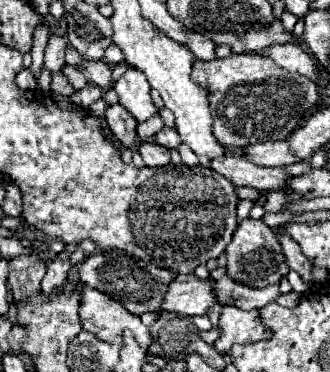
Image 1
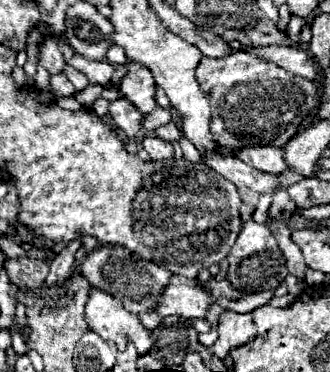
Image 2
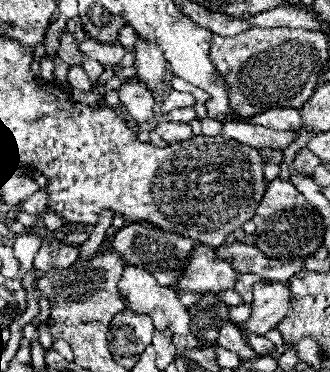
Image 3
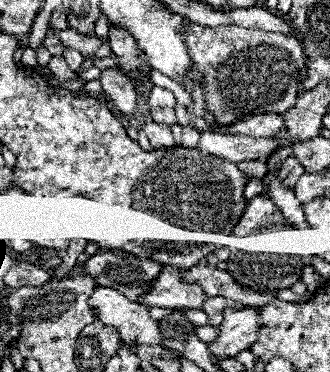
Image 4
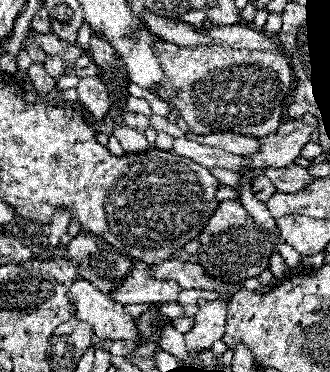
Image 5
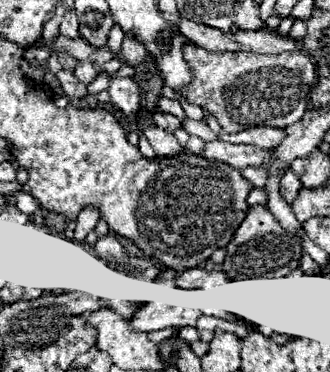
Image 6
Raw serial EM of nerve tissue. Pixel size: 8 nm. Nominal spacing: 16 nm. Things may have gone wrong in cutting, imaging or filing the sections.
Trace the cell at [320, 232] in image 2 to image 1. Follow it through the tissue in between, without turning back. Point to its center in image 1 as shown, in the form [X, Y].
[327, 245]

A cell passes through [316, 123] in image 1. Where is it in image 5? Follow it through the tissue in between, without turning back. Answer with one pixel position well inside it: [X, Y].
[284, 149]

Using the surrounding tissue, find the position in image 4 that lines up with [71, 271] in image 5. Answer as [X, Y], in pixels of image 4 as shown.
[92, 283]

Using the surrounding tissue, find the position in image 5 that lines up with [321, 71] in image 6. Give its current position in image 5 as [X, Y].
[297, 74]

